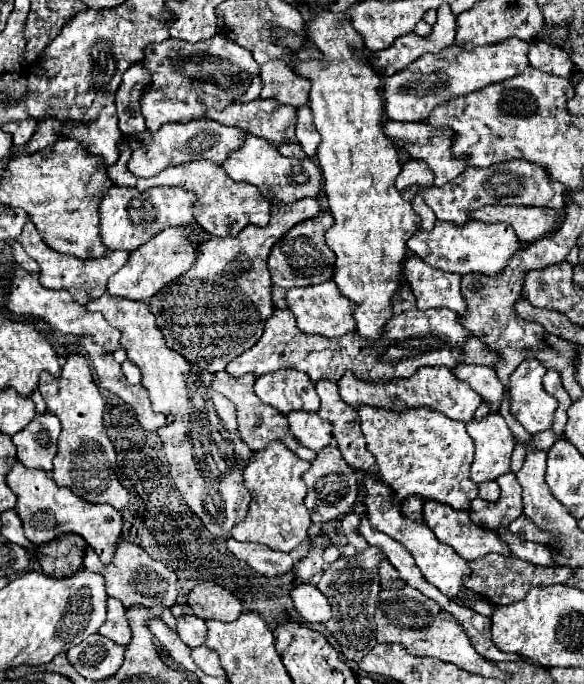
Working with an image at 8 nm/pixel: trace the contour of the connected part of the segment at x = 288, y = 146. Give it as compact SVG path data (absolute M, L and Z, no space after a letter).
M286 142L286 144L278 146L278 150L280 150L280 154L284 154L284 156L290 156L290 158L307 158L307 155L304 154L304 150L302 150L302 146L300 146L298 143Z

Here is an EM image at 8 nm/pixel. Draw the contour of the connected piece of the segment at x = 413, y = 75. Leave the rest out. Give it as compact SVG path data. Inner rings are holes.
M506 38L502 42L470 52L454 44L438 54L424 54L422 58L418 58L418 62L414 62L414 66L386 78L384 84L386 116L390 120L422 122L442 102L448 102L458 96L466 96L488 84L502 82L506 78L512 78L514 74L520 74L530 64L528 50L530 50L530 42L524 42L520 38Z

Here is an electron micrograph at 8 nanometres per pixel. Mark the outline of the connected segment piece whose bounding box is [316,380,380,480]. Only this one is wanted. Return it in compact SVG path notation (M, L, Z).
M318 380L316 382L316 392L320 396L320 408L318 416L322 420L330 420L334 426L334 438L338 442L338 448L344 456L344 460L356 468L362 474L374 476L380 480L374 464L374 456L366 450L366 440L362 430L358 428L358 416L352 406L340 400L338 396L338 386L330 380Z

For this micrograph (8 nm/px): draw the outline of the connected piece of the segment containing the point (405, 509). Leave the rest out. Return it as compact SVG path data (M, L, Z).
M410 496L410 498L406 498L401 504L402 513L409 518L414 518L414 520L422 520L422 516L424 516L424 510L422 510L424 502L426 502L426 498Z

